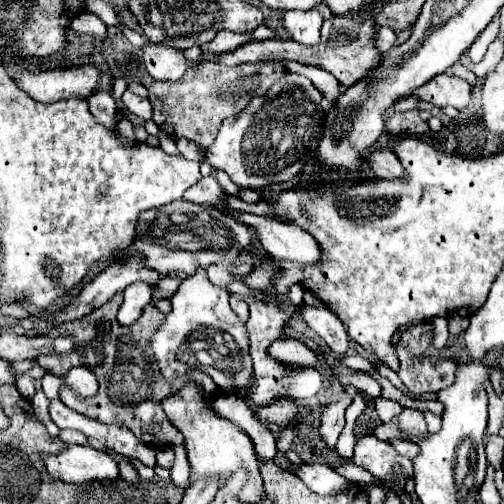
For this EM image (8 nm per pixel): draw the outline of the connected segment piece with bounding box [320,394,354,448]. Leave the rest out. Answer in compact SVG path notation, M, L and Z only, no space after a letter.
M342 394L340 398L334 398L324 410L322 410L322 424L320 424L320 436L334 448L342 428L344 428L344 412L352 404L350 394Z

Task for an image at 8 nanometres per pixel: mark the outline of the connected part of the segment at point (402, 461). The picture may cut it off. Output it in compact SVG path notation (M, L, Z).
M362 436L356 442L354 462L366 468L372 476L392 484L398 490L404 488L404 484L414 478L412 460L400 456L392 448L392 444L376 440L374 436Z

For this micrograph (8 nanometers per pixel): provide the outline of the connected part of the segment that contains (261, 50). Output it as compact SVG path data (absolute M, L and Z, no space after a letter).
M350 12L348 16L332 16L330 20L324 20L322 40L314 46L298 44L294 40L254 40L254 42L238 46L234 52L228 52L228 54L220 54L220 56L202 54L202 60L216 60L222 64L296 60L300 64L324 68L326 72L334 74L344 86L352 86L356 80L364 78L368 74L368 70L372 70L380 62L380 52L376 52L376 48L372 44L374 30L376 30L376 26L372 24L372 18L368 16L368 12Z

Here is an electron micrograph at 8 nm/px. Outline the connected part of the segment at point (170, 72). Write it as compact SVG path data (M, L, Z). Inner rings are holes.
M148 44L144 48L144 64L148 74L156 80L180 80L188 70L188 62L182 52L160 44Z

